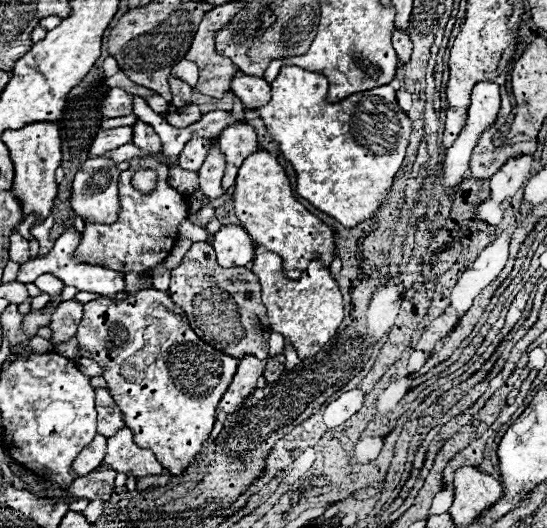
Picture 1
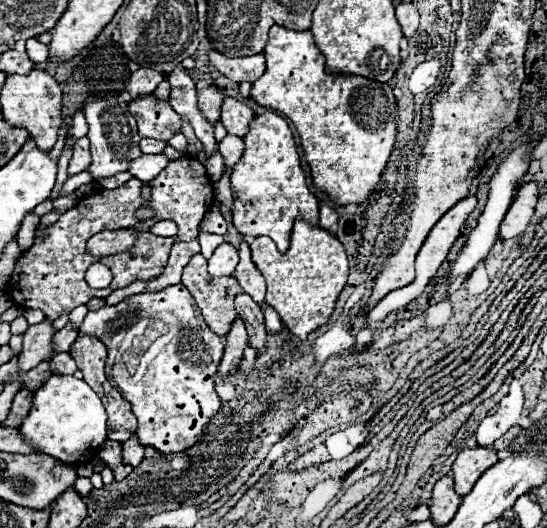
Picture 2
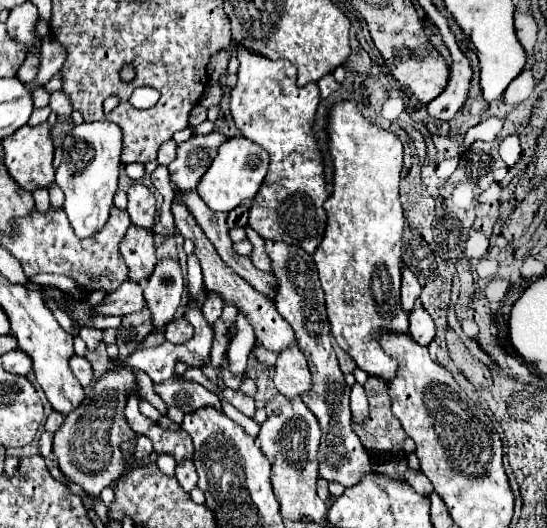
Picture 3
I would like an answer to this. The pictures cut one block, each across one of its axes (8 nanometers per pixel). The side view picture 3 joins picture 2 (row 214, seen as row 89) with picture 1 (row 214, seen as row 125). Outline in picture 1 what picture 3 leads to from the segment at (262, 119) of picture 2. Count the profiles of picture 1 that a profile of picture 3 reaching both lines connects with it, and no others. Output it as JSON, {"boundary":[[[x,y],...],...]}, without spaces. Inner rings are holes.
{"boundary":[[[258,150],[242,162],[236,176],[232,202],[242,228],[256,244],[276,252],[282,258],[288,278],[300,278],[314,258],[320,258],[326,266],[332,262],[336,250],[332,230],[296,200],[284,168],[268,150]]]}

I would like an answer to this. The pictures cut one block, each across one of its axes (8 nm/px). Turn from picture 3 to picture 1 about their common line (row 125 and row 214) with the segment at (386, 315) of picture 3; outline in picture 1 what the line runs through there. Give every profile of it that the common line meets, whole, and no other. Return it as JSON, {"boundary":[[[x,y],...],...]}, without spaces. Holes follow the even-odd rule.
{"boundary":[[[284,66],[272,82],[270,102],[256,108],[256,112],[270,130],[270,136],[278,144],[282,156],[294,166],[298,174],[296,192],[306,198],[314,208],[336,218],[344,228],[354,228],[366,218],[372,218],[386,198],[392,180],[404,160],[412,124],[404,110],[398,106],[396,90],[392,86],[378,86],[366,92],[356,92],[334,104],[330,104],[326,96],[326,76],[298,66]]]}

